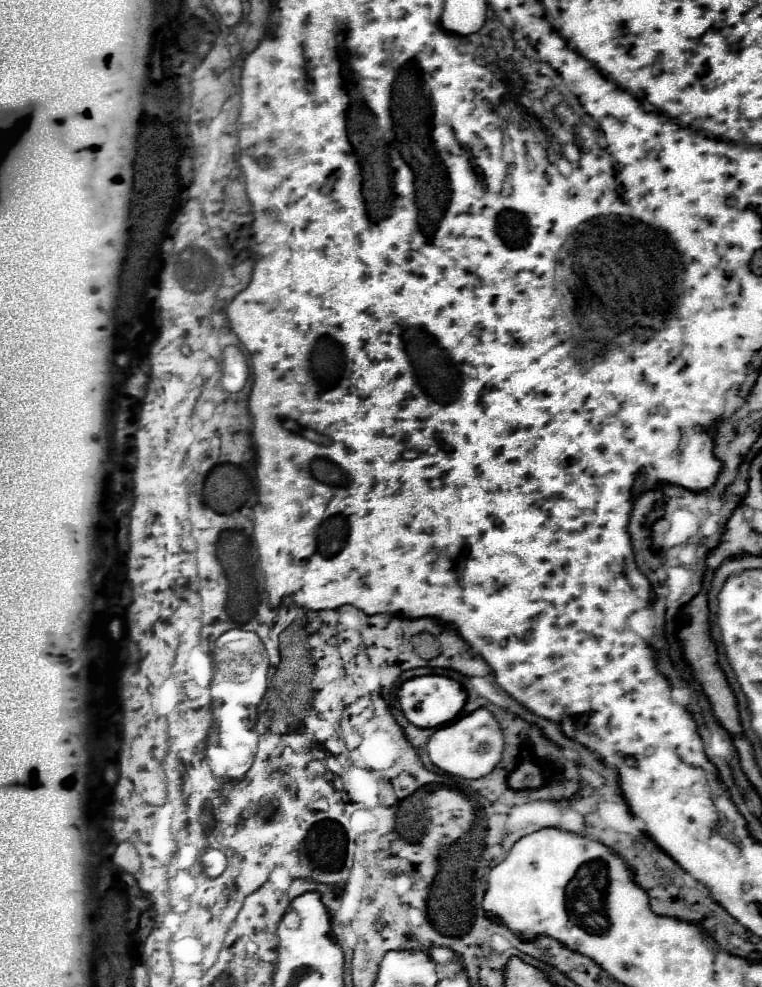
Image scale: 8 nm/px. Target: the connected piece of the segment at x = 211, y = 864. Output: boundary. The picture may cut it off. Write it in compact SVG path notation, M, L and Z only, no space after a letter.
M207 849L201 857L201 863L203 863L203 871L209 875L209 877L219 877L225 867L227 867L227 857L223 851L217 851L217 849Z

